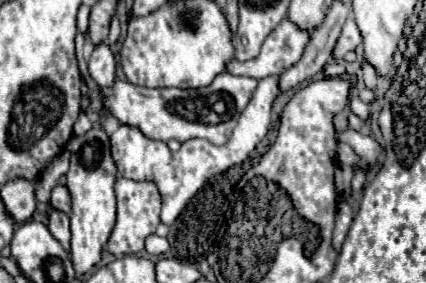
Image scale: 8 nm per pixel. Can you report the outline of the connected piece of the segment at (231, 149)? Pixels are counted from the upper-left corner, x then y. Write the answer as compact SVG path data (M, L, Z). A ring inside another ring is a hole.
M265 77L259 81L249 105L239 117L237 127L233 129L233 135L225 145L213 145L211 141L205 139L189 139L181 145L179 151L171 151L165 143L147 139L139 129L121 125L113 135L111 135L111 153L113 161L119 169L119 175L135 181L153 181L159 187L159 193L163 197L163 209L161 209L161 221L165 225L171 225L179 213L185 209L189 199L205 185L207 179L225 173L233 165L239 165L247 159L247 155L255 149L255 145L267 135L269 131L269 113L271 113L271 103L279 95L279 85L277 77Z

